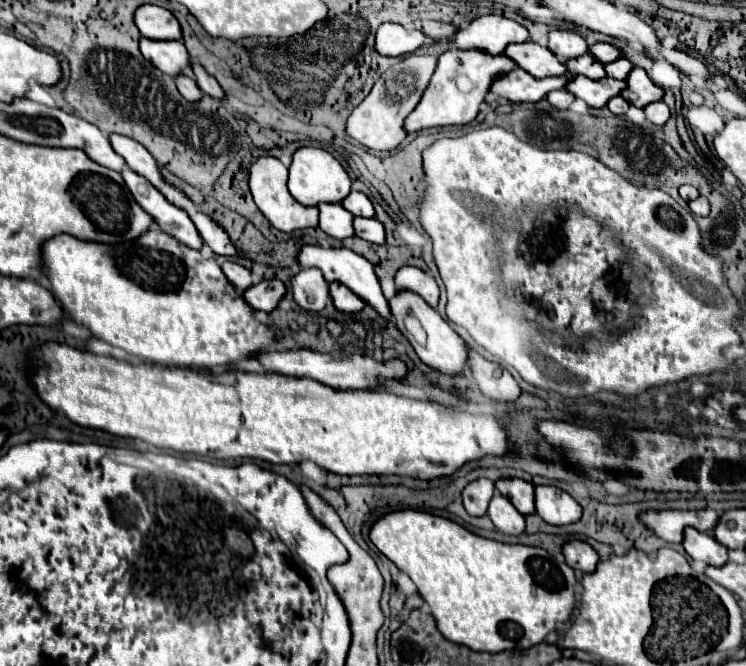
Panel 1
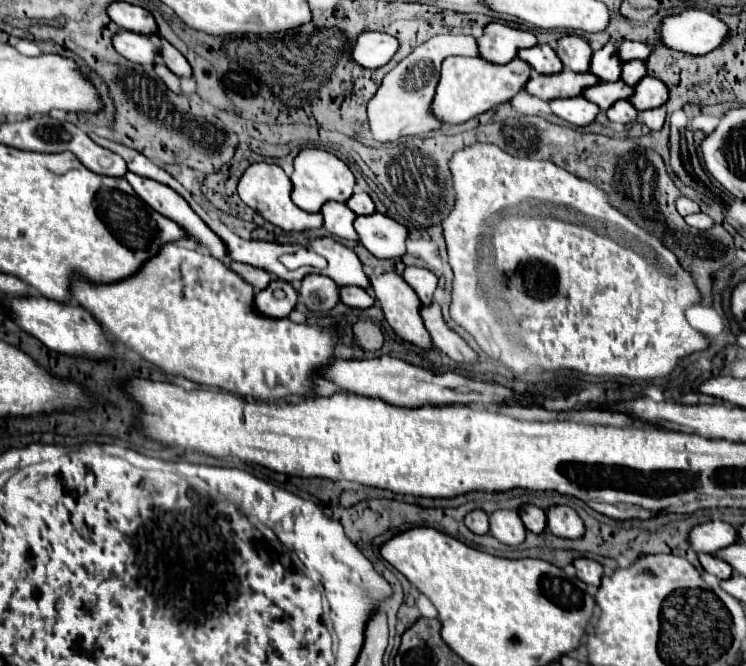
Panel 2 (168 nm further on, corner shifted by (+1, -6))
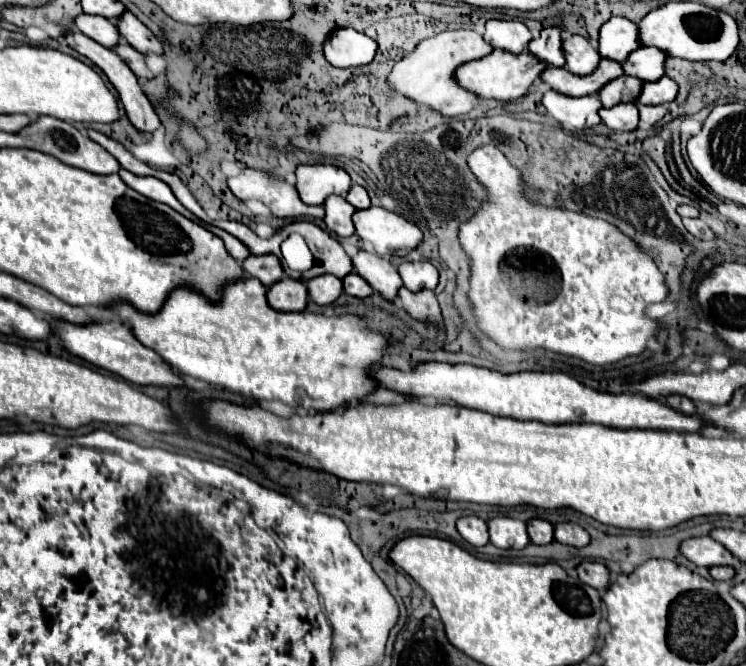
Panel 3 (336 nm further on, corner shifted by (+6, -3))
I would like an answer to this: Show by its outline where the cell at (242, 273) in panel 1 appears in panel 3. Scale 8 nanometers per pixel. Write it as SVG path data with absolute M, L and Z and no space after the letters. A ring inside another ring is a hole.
M251 255L251 257L247 257L247 261L243 261L243 271L245 271L245 275L259 279L265 287L269 287L275 281L285 277L281 263L275 255L259 255L259 257Z

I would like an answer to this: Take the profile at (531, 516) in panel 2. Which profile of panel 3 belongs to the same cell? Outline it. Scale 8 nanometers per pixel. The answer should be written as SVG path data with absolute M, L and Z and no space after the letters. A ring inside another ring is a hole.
M533 519L527 525L527 533L535 545L547 545L553 541L553 525L543 519Z

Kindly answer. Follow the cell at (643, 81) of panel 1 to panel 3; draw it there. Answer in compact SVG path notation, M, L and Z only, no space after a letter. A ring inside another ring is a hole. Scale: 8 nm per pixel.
M661 77L659 81L655 83L643 83L643 89L641 89L641 95L637 99L637 103L643 103L643 105L661 105L661 103L669 103L675 99L677 95L677 83L669 77Z

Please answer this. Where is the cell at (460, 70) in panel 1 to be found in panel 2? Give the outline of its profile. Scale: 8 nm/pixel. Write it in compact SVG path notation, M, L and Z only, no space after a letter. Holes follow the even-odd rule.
M452 56L442 64L442 76L436 88L432 112L436 112L436 116L440 116L440 120L444 120L448 126L462 124L516 96L526 86L530 70L532 68L520 58L514 58L508 64L492 64L482 58Z

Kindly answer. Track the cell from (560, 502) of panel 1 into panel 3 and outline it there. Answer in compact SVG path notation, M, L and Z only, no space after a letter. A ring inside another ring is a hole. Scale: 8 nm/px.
M565 521L555 525L555 541L573 547L585 547L589 543L589 533L581 525Z

